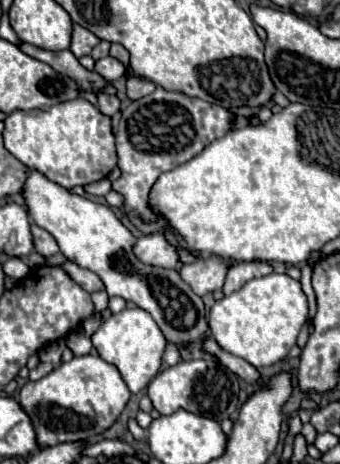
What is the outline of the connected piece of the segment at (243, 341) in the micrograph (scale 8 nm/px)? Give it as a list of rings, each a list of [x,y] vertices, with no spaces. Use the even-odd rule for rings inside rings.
[[[279,273],[251,279],[239,291],[217,301],[209,313],[209,327],[215,341],[227,353],[249,361],[253,367],[279,363],[295,345],[305,321],[307,297],[301,291],[301,283]]]

